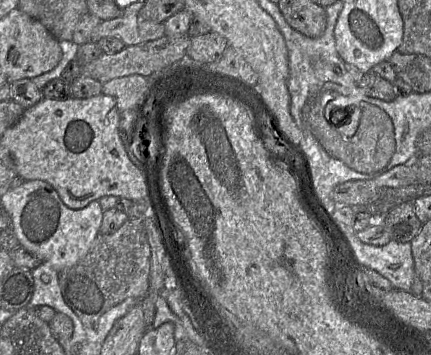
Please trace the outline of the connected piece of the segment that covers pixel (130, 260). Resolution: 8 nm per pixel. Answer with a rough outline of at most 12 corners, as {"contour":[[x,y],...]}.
{"contour":[[142,218],[98,233],[87,255],[58,272],[85,328],[149,290]]}

